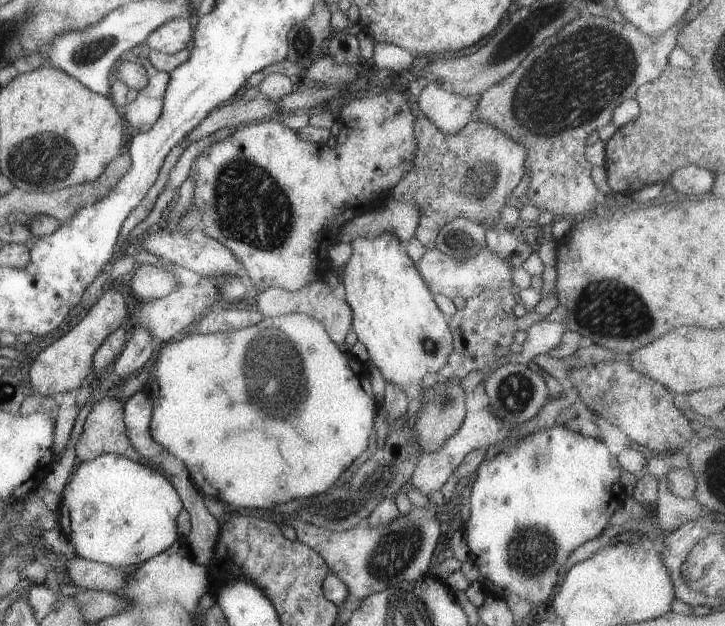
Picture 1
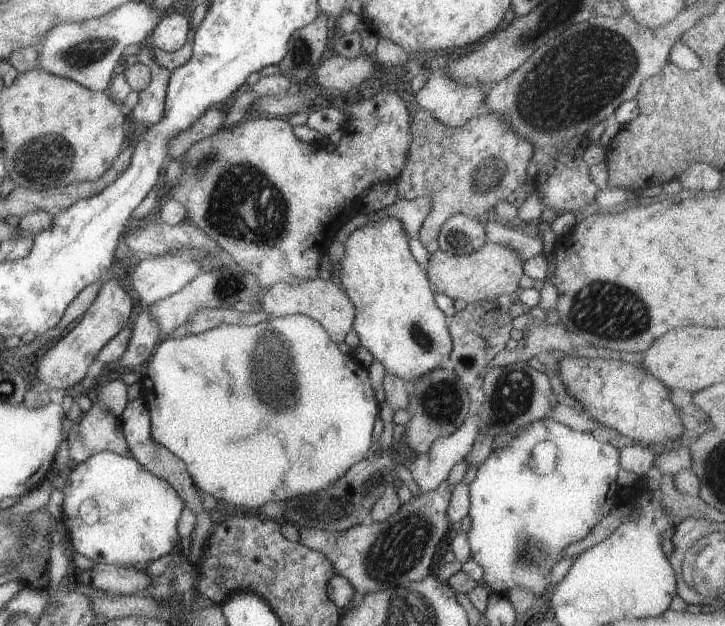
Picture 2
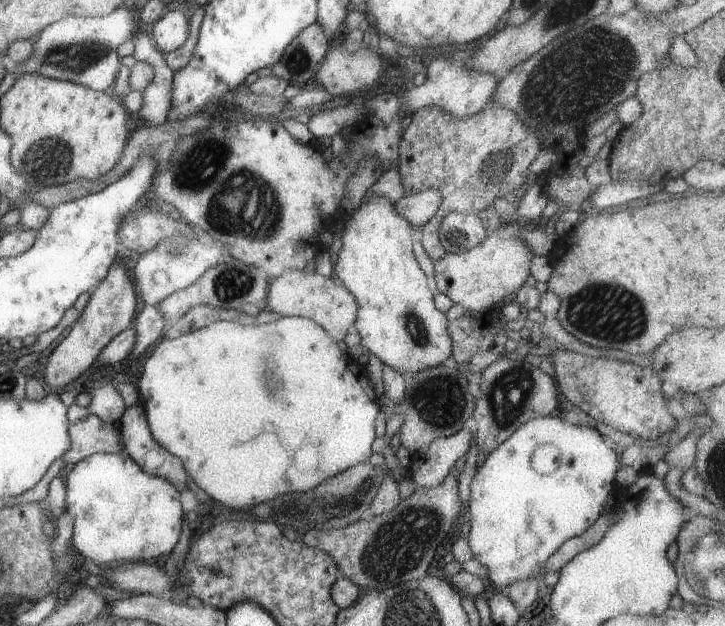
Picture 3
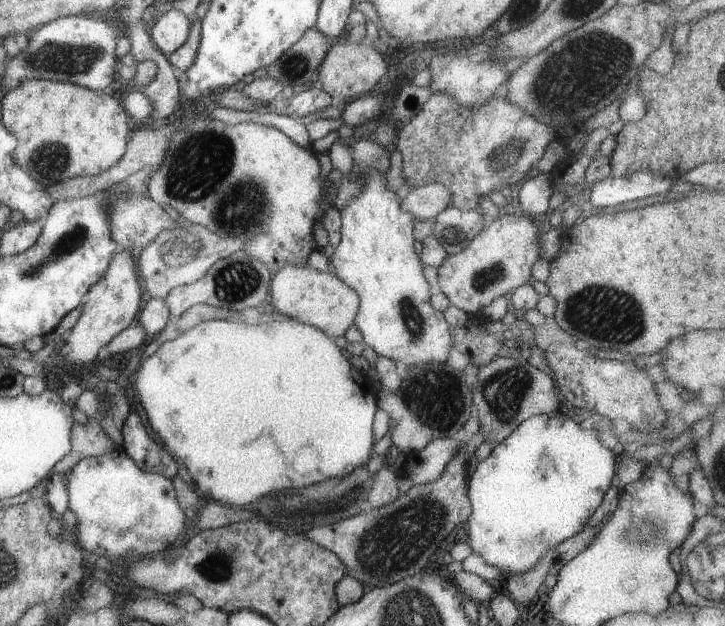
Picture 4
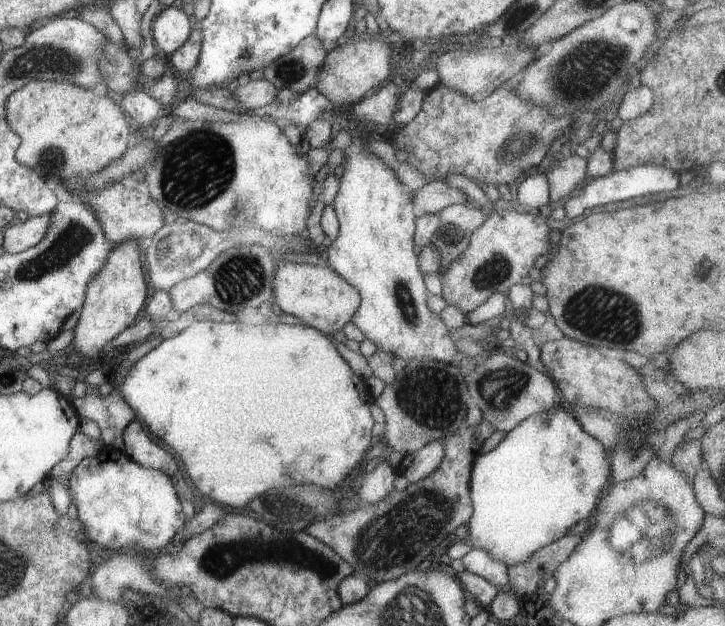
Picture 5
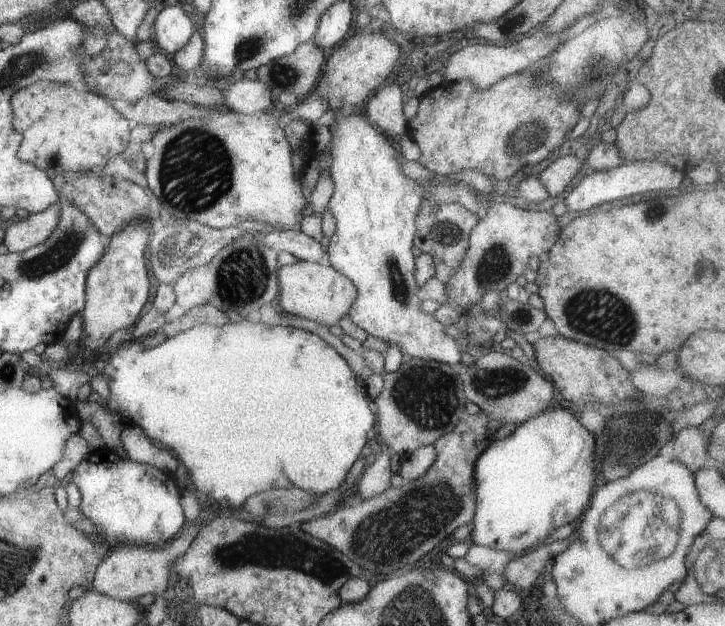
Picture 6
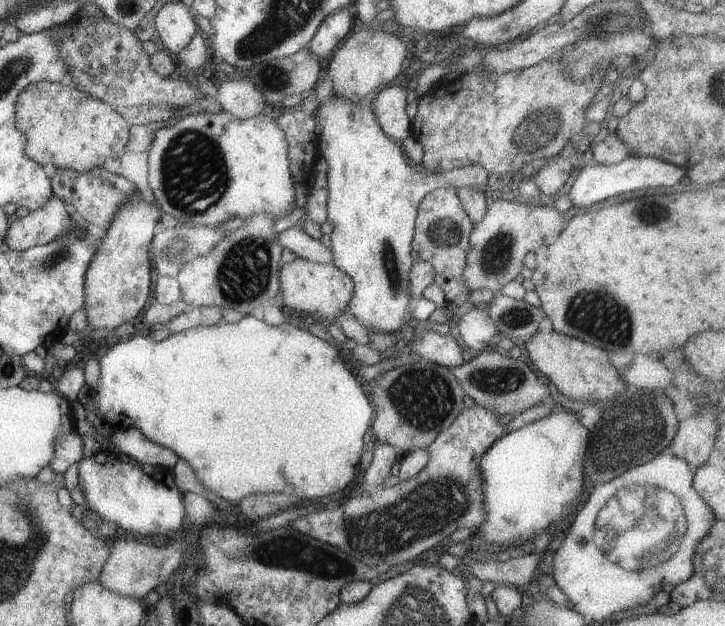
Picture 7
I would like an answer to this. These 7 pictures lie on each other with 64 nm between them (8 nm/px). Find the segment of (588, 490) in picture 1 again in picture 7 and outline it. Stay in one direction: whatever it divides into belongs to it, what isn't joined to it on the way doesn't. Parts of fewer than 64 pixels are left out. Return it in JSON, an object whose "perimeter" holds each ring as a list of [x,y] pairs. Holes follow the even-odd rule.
{"perimeter":[[[558,407],[539,420],[501,435],[484,451],[478,462],[484,517],[472,535],[473,538],[480,538],[483,543],[493,543],[499,547],[515,547],[531,541],[535,535],[555,526],[560,520],[570,520],[583,492],[582,462],[588,448],[589,431],[578,421],[578,415]]]}

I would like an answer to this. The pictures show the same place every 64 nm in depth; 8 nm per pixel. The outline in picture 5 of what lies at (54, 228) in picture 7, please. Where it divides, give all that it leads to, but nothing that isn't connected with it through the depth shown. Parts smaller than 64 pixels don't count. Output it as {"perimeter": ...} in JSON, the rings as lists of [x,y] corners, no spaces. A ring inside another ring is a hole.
{"perimeter":[[[50,213],[27,217],[25,222],[13,224],[2,233],[1,247],[5,253],[20,253],[39,242],[43,236]]]}

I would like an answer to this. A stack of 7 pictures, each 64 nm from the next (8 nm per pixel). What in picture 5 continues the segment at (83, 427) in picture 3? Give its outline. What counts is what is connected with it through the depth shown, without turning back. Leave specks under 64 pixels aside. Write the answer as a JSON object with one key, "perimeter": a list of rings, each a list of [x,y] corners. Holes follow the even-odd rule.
{"perimeter":[[[80,430],[73,433],[68,444],[68,453],[53,465],[49,472],[49,477],[65,476],[67,472],[73,470],[85,457],[95,456],[105,444],[102,441],[95,441],[83,435]]]}

